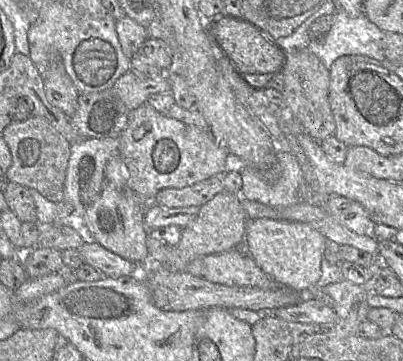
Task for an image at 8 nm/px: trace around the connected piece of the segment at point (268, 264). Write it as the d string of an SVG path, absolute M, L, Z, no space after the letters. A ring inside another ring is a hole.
M257 218L247 221L245 249L255 263L277 283L306 292L308 288L317 286L321 277L326 239L307 223Z

